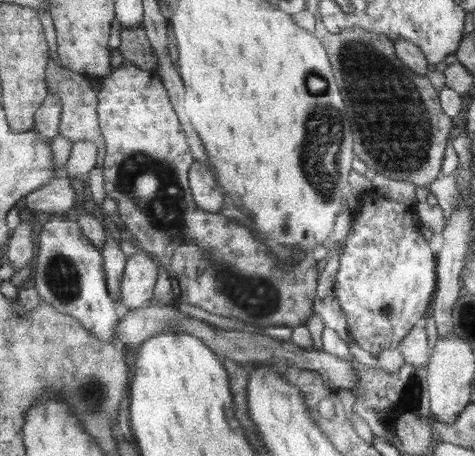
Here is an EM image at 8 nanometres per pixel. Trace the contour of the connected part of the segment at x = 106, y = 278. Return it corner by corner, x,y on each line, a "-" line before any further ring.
67,216
48,220
39,233
38,253
35,258
34,287
40,297
58,311
75,316
92,335
104,341
116,341
119,319
130,310
121,301
121,283
130,257
120,249
120,241
107,234
103,251
84,235
83,228

